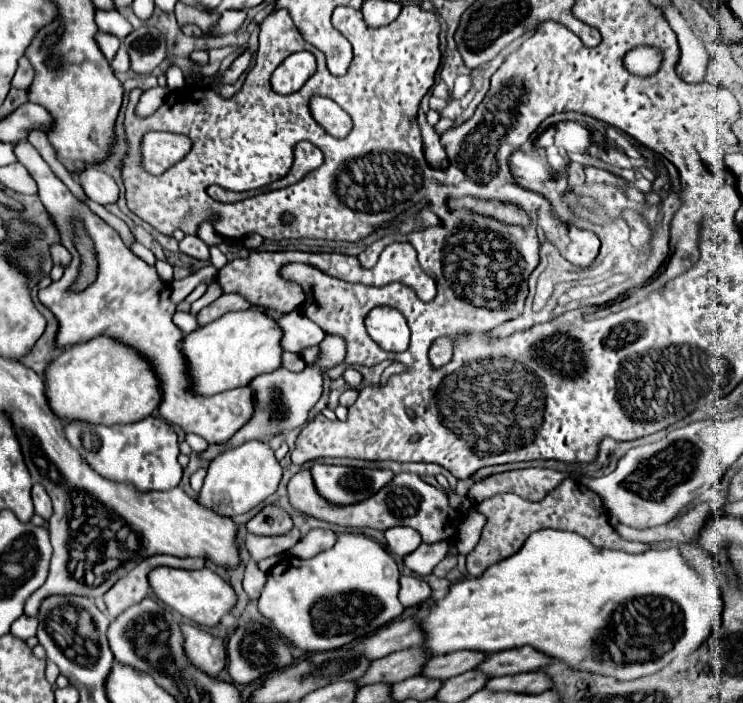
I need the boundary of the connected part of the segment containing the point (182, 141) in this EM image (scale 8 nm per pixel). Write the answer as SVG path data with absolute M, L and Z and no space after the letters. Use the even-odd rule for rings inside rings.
M149 132L143 142L143 166L151 174L163 174L191 150L191 140L183 134Z

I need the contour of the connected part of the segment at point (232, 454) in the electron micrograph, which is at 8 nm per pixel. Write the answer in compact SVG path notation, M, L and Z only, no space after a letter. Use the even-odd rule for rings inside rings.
M249 440L237 448L229 448L211 460L205 476L205 484L199 494L199 502L221 516L245 514L271 494L275 494L283 476L283 468L277 462L269 444L261 440Z

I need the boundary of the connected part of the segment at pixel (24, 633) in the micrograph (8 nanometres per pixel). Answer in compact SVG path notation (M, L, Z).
M23 614L19 620L15 620L15 624L11 624L11 634L21 640L35 636L37 634L37 618L29 618Z

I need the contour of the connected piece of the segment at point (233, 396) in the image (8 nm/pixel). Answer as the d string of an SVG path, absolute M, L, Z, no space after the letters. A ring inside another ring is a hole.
M27 140L15 144L15 154L19 162L35 178L39 186L39 198L61 236L61 244L71 252L71 264L65 268L59 282L53 282L51 286L39 290L41 302L59 320L57 344L59 346L81 344L103 334L123 340L137 352L143 352L143 356L155 368L163 388L163 404L159 406L159 414L169 424L177 424L185 434L197 434L205 438L209 444L227 442L253 416L251 388L243 386L229 392L219 392L215 396L195 396L193 392L187 392L187 372L185 372L187 360L183 360L181 352L181 342L185 334L173 324L175 304L171 302L171 288L159 280L153 266L145 264L123 244L119 234L109 224L105 224L99 216L95 216L87 204L79 204L79 198L75 198L67 190L67 186L51 172L51 168ZM73 214L77 214L79 220L83 218L83 224L89 236L93 238L99 256L97 280L77 294L71 294L67 290L67 286L75 280L79 272L79 254L73 246L73 240L67 236L67 230L71 228L69 220L73 220Z

